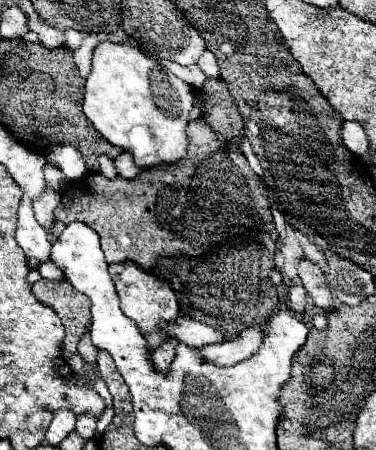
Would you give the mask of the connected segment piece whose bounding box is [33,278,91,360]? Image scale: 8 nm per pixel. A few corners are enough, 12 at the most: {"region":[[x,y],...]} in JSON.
{"region":[[41,278],[39,302],[51,306],[63,326],[63,358],[77,352],[91,326],[91,302],[69,282]]}

